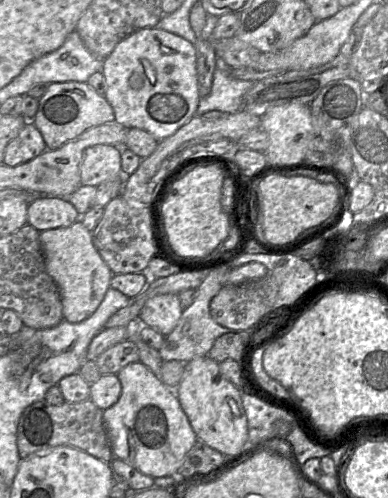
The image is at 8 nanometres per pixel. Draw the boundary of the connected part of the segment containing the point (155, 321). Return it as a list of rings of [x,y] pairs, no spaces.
[[[178,294],[156,295],[143,306],[137,324],[149,326],[167,336],[177,326],[182,312]]]

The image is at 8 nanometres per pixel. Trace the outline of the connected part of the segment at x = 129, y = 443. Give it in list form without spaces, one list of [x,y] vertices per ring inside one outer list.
[[[142,362],[130,363],[117,376],[122,393],[119,400],[103,411],[103,421],[115,458],[119,458],[153,478],[176,475],[197,435],[179,399]]]

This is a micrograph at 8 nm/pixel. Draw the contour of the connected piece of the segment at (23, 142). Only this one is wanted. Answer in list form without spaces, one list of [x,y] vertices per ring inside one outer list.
[[[26,121],[19,133],[7,144],[3,163],[16,166],[33,159],[46,149],[40,131],[31,121]]]

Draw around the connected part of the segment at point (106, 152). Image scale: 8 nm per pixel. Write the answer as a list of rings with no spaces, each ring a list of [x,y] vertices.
[[[98,144],[88,147],[83,154],[80,176],[82,185],[97,187],[98,185],[100,185],[105,181],[115,180],[115,179],[123,179],[123,185],[124,185],[124,176],[121,167],[120,146]]]

